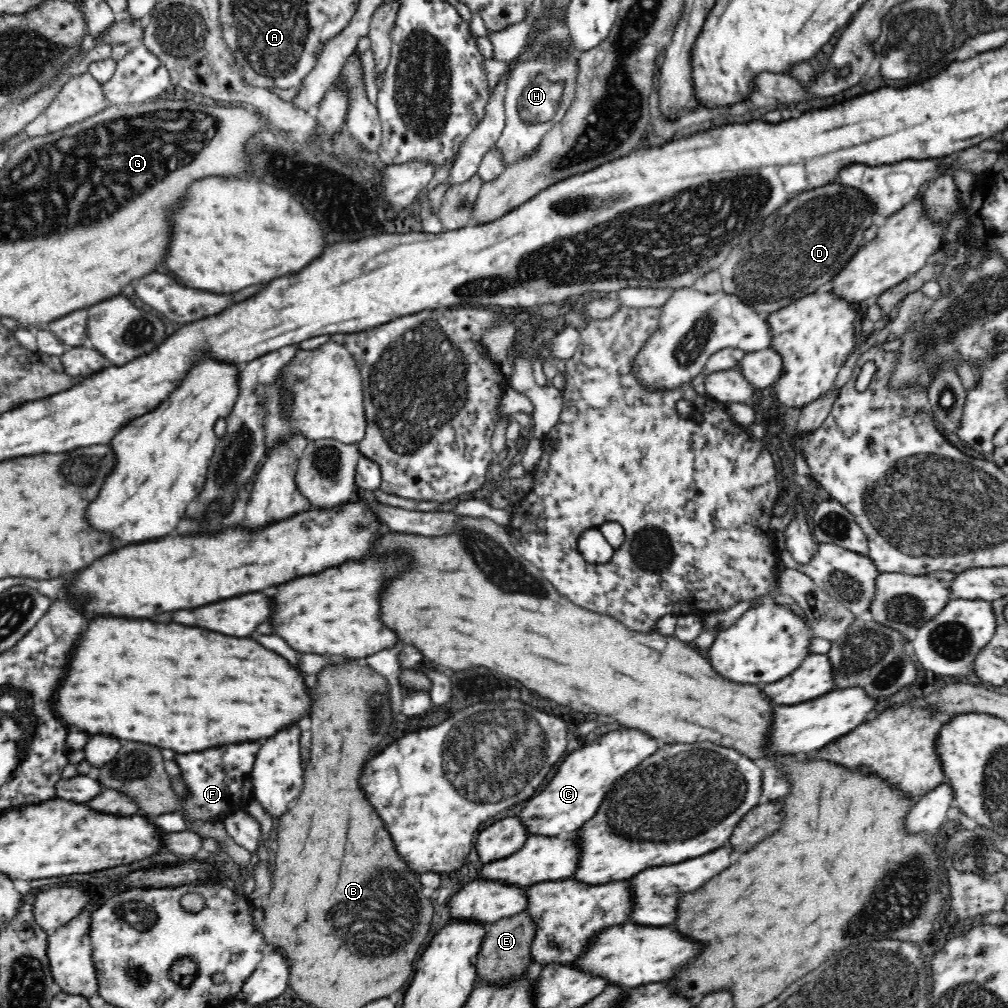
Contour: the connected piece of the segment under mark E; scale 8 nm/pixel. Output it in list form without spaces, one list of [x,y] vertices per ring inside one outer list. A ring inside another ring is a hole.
[[[520,911],[510,918],[502,918],[487,927],[486,936],[478,954],[477,973],[488,983],[507,981],[510,977],[517,977],[529,968],[532,957],[531,948],[534,936],[538,930],[538,923],[532,920],[530,913]]]

